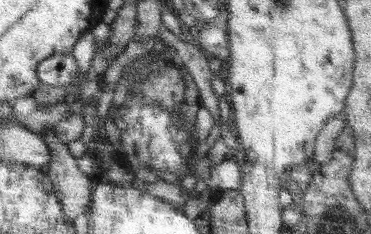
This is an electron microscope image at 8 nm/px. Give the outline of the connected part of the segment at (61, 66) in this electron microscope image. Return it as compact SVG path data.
M57 53L40 63L40 80L53 86L67 86L75 76L80 77L80 65L74 53Z

